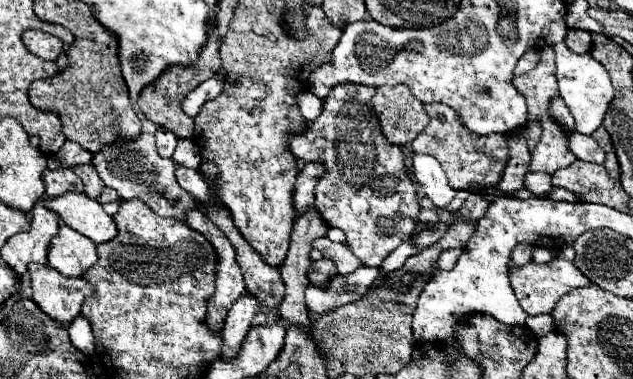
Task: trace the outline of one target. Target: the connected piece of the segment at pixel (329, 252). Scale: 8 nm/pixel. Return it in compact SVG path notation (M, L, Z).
M319 237L317 241L313 241L313 247L319 249L323 257L331 259L331 261L337 265L337 271L339 271L341 275L353 273L357 267L361 267L361 261L349 251L347 245L333 243L333 241L329 241L327 237Z

